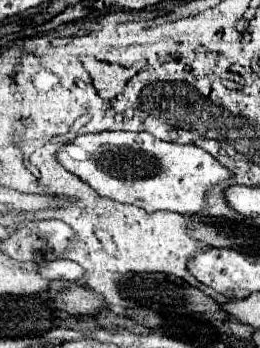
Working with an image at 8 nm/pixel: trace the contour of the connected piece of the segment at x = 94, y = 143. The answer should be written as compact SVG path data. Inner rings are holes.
M100 132L78 136L60 148L58 160L68 172L90 184L100 196L134 204L146 212L168 210L188 216L208 208L206 196L210 188L234 176L232 170L222 166L202 148L194 144L164 142L148 132Z

